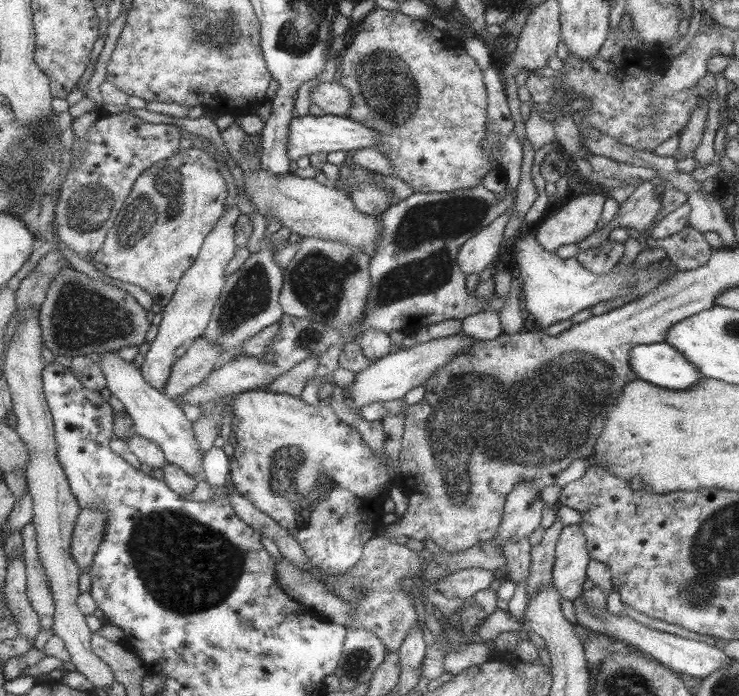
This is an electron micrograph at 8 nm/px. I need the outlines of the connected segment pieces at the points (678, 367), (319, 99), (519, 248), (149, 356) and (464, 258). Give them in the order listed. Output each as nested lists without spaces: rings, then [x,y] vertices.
[[[665,340],[632,348],[630,366],[636,379],[673,391],[686,390],[704,377],[684,353],[676,351]]]
[[[327,82],[311,90],[310,100],[318,108],[322,108],[324,114],[334,116],[347,116],[350,110],[351,98],[348,91],[338,82]]]
[[[534,235],[519,236],[513,248],[516,268],[522,280],[522,297],[526,310],[543,330],[551,324],[568,320],[576,312],[592,308],[598,303],[608,303],[613,299],[630,295],[648,295],[654,289],[658,289],[662,281],[672,277],[672,274],[664,274],[658,263],[640,269],[634,268],[632,264],[620,270],[612,270],[610,274],[592,274],[593,272],[583,268],[575,257],[562,260],[555,253],[542,249]]]
[[[234,205],[226,210],[212,233],[204,240],[203,249],[199,253],[199,259],[192,264],[192,267],[180,280],[179,288],[172,296],[171,303],[163,307],[164,315],[159,324],[159,333],[151,342],[150,350],[145,354],[145,362],[140,367],[142,377],[160,392],[164,392],[167,385],[172,366],[177,362],[175,351],[179,345],[189,345],[195,338],[198,338],[206,330],[211,319],[214,306],[218,303],[218,297],[222,293],[226,267],[236,252],[236,241],[234,241],[234,224],[241,216],[240,209]]]
[[[509,208],[504,215],[496,218],[495,223],[482,229],[463,245],[459,251],[458,262],[466,276],[487,270],[490,262],[494,262],[499,256],[504,231],[511,216],[512,210]]]

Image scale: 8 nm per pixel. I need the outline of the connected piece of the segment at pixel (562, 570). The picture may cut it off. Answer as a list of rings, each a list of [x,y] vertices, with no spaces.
[[[579,525],[562,529],[555,548],[553,586],[564,600],[572,600],[584,592],[583,582],[591,561],[587,540]]]

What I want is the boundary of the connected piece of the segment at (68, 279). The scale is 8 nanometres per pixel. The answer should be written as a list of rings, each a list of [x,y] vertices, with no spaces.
[[[70,267],[62,269],[46,289],[46,300],[39,312],[44,346],[54,356],[72,359],[91,353],[118,351],[146,342],[150,328],[148,312],[124,290],[94,280]]]

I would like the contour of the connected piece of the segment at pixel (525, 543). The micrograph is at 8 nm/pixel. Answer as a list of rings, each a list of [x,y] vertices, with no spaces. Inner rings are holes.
[[[528,538],[506,539],[503,542],[503,555],[507,558],[510,575],[505,579],[517,584],[527,582],[528,567],[531,561],[531,546]]]

